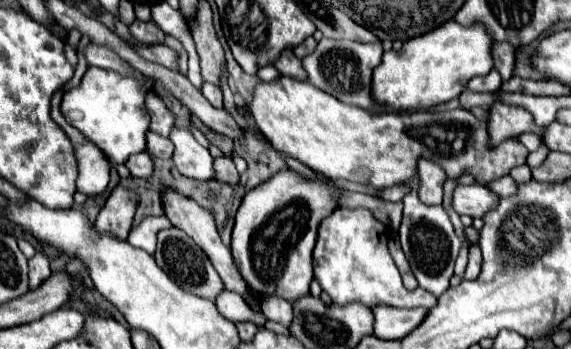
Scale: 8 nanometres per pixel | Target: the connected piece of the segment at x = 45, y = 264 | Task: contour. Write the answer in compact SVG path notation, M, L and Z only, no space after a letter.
M36 252L28 262L30 262L28 264L30 266L30 288L36 288L36 286L40 286L40 282L44 278L48 278L52 274L50 262L44 252Z

